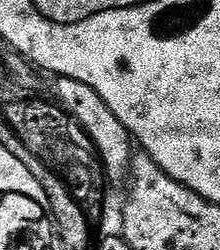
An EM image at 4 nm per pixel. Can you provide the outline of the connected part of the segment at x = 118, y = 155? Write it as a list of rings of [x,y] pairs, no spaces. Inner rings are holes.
[[[58,76],[52,82],[54,83],[52,99],[60,104],[68,116],[77,120],[81,129],[87,134],[87,138],[91,138],[97,156],[105,167],[106,181],[110,185],[117,184],[120,180],[128,181],[135,155],[135,141],[130,136],[127,126],[123,126],[123,122],[115,118],[115,113],[107,107],[107,102],[103,102],[103,98],[99,98],[99,94],[95,94],[95,90],[87,86],[87,82],[75,82],[75,78],[66,76]]]

